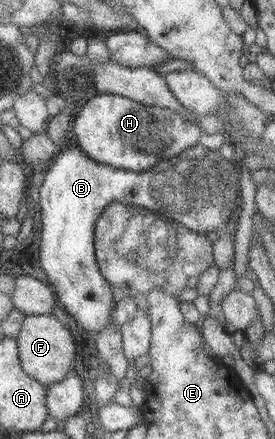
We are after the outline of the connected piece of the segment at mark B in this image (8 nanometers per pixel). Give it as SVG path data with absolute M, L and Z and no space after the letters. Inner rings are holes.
M70 143L63 151L58 151L40 187L40 206L42 232L40 243L41 268L45 270L61 308L73 316L78 324L87 331L103 330L115 321L113 291L101 274L94 248L94 234L97 219L112 202L135 205L160 213L168 220L178 221L193 232L207 235L210 232L225 230L235 210L242 206L239 200L240 168L238 159L224 159L217 150L210 150L197 143L177 156L170 156L146 171L115 168L92 159L75 143Z

